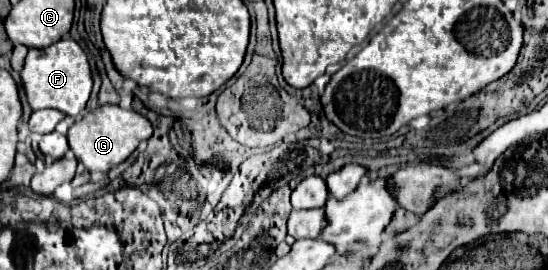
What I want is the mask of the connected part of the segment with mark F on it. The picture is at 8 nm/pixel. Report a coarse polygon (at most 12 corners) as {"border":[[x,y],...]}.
{"border":[[72,37],[30,49],[20,75],[34,111],[74,117],[92,91]]}

